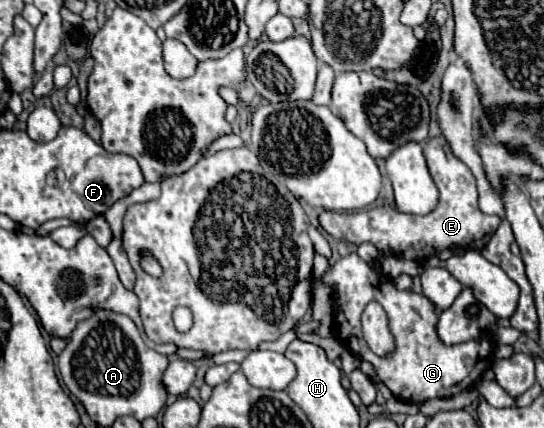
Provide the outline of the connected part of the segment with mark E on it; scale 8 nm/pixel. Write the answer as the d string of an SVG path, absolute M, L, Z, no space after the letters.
M443 137L429 139L423 147L423 155L427 157L429 173L439 189L439 203L431 213L407 215L401 213L397 207L389 207L389 205L373 207L367 211L345 211L345 213L323 211L319 215L321 227L339 241L371 243L379 249L381 255L391 253L417 263L423 263L427 255L433 257L447 247L471 247L481 251L497 231L501 219L497 215L481 213L477 205L477 197L479 197L477 183L471 169L465 163L457 161L457 157L453 157Z

